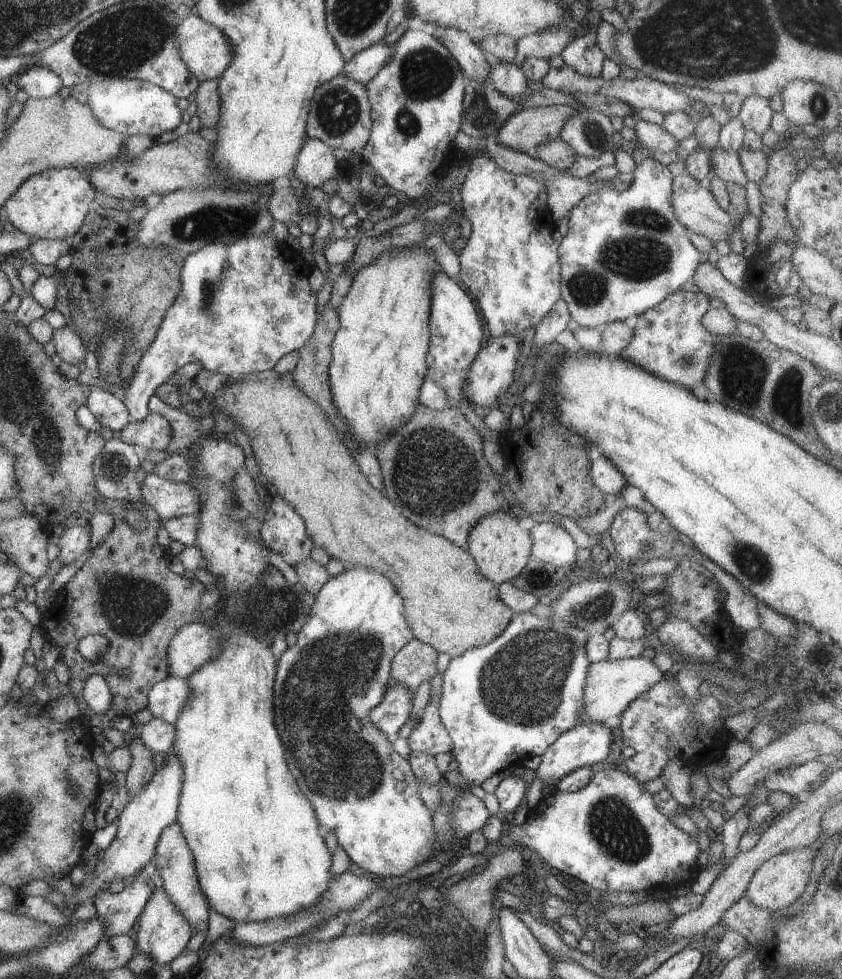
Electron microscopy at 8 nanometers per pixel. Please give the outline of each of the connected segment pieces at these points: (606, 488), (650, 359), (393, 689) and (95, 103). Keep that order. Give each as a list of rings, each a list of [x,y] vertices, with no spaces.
[[[596,452],[596,458],[589,462],[589,473],[596,488],[603,494],[620,496],[627,488],[627,480],[615,466],[604,458],[603,454]]]
[[[687,288],[669,294],[662,302],[637,316],[634,336],[618,356],[704,397],[709,354],[717,343],[717,336],[708,332],[700,322],[711,307],[708,299],[704,294]]]
[[[400,683],[390,685],[384,693],[382,702],[370,711],[370,720],[388,738],[394,739],[410,718],[413,699],[414,693],[407,686]]]
[[[113,78],[95,83],[78,83],[71,88],[69,96],[89,106],[102,126],[125,136],[142,135],[154,140],[163,132],[173,131],[183,124],[182,112],[176,103],[177,98],[148,81]]]

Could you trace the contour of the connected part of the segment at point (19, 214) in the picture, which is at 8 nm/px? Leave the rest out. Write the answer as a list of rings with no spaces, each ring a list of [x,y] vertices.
[[[76,167],[48,169],[26,179],[3,208],[7,221],[36,239],[62,240],[75,235],[94,206],[96,188]]]

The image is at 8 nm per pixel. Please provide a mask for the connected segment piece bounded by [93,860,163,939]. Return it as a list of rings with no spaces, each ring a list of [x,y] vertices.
[[[152,860],[135,876],[132,885],[125,886],[121,892],[95,895],[94,908],[105,926],[102,939],[130,934],[150,895],[159,888],[163,888],[163,880]]]

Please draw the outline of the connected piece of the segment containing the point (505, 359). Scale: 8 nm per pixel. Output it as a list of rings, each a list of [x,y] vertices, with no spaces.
[[[512,335],[490,338],[487,346],[478,351],[470,370],[467,372],[466,382],[459,396],[460,403],[462,404],[465,399],[474,407],[476,414],[478,409],[498,408],[501,403],[498,402],[500,396],[504,396],[514,383],[514,367],[520,355],[520,346],[520,338]]]

